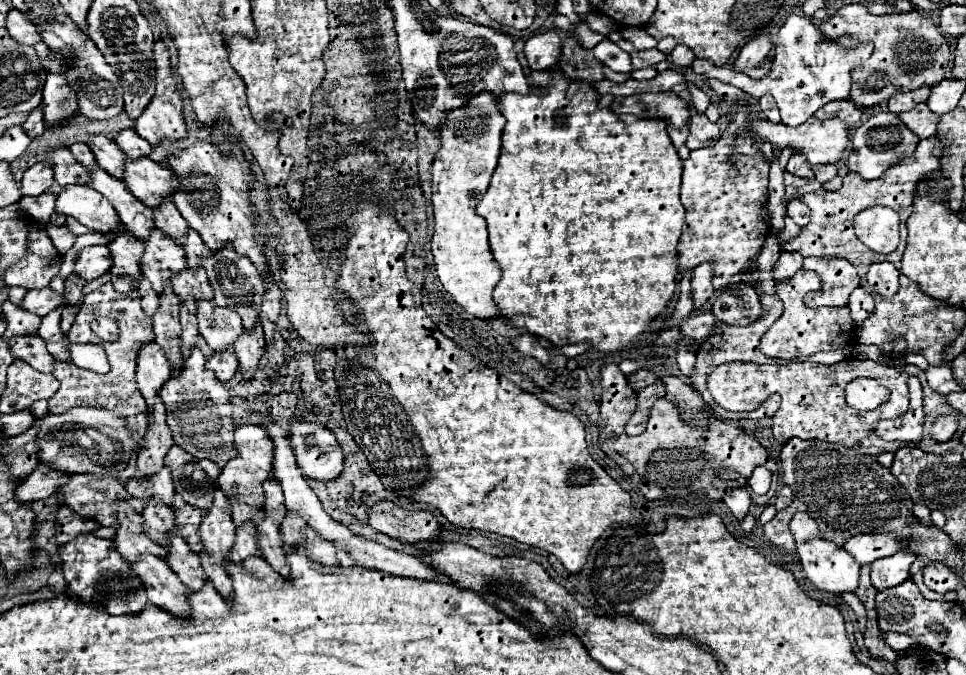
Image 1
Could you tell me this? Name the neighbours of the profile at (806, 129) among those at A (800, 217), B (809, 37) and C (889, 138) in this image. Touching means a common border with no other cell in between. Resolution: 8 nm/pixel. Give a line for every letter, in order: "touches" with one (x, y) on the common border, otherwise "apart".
A: apart
B: touches (798, 124)
C: touches (849, 141)

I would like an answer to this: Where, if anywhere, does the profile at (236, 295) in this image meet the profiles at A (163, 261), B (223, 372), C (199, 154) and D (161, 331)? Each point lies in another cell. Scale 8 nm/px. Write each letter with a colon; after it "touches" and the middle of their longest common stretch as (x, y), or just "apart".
A: apart
B: apart
C: touches (246, 257)
D: apart

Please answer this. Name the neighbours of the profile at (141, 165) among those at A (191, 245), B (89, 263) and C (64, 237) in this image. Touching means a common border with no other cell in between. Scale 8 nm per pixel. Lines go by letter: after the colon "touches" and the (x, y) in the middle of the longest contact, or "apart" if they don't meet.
A: apart
B: apart
C: apart

